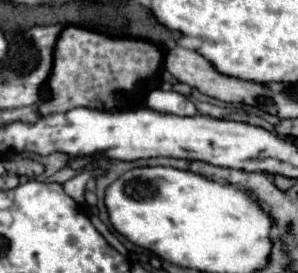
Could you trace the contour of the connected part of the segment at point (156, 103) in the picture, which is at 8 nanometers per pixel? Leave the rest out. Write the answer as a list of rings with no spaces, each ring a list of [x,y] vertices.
[[[154,89],[144,97],[146,107],[160,111],[160,113],[172,113],[172,115],[196,115],[196,107],[194,103],[176,93],[176,91],[162,91],[162,89]]]

